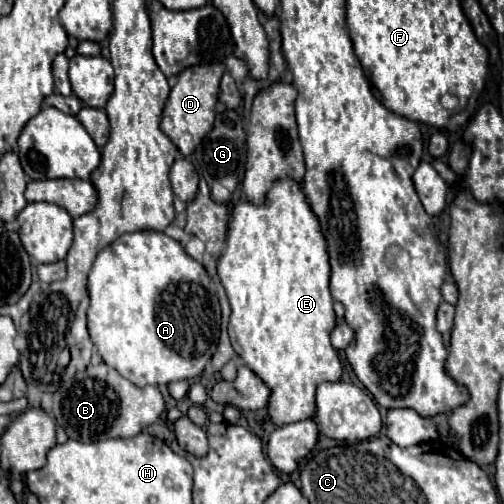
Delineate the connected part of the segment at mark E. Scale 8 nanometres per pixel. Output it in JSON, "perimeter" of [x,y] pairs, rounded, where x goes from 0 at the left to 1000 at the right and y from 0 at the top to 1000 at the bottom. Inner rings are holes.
{"perimeter":[[[560,355],[532,379],[520,407],[472,399],[460,415],[448,486],[452,490],[444,490],[433,518],[433,546],[460,609],[452,645],[460,688],[476,712],[540,772],[532,819],[548,843],[615,831],[627,815],[627,768],[643,756],[671,756],[679,724],[655,681],[655,661],[667,649],[667,625],[663,593],[655,585],[651,490],[643,482],[635,442],[607,399],[603,367],[583,355]]]}

